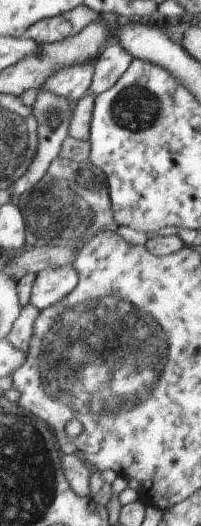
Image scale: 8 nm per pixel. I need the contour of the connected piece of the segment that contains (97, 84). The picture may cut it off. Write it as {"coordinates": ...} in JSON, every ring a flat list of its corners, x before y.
{"coordinates":[[113,41,102,51,94,65,94,75,90,86,93,95,100,95,111,89,133,61,129,53,122,49,117,41]]}

